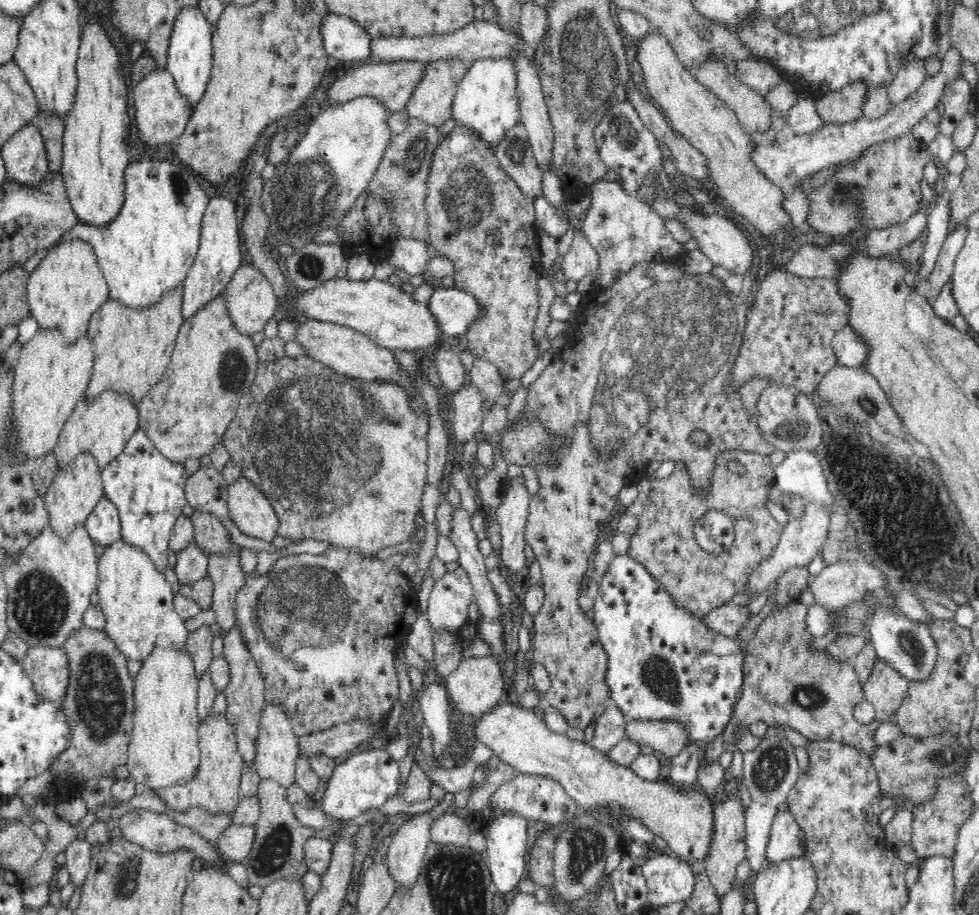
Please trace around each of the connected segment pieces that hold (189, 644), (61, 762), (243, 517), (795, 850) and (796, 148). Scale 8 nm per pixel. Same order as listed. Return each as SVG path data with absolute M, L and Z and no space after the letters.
M203 625L194 631L190 631L185 640L184 648L192 656L198 680L202 673L209 669L213 660L212 637L214 635L215 633L210 629L210 625Z
M84 626L74 629L62 648L65 649L69 660L70 678L66 696L59 703L59 707L70 724L70 742L64 752L52 760L48 769L56 776L54 788L59 788L58 791L63 792L65 796L74 796L80 794L80 777L84 782L96 777L111 777L114 775L115 766L126 764L127 750L133 733L134 681L128 673L127 659L104 630Z
M241 477L227 488L228 515L242 533L271 542L279 530L279 519L266 495Z
M788 809L777 811L773 816L766 848L766 865L776 865L804 855L806 846L803 832Z
M951 46L946 52L946 56L941 60L940 70L934 75L928 76L914 94L911 94L902 102L893 104L892 108L880 118L868 119L863 117L834 128L826 124L814 132L782 140L776 146L762 146L762 148L758 146L758 164L762 164L762 168L766 168L766 175L764 176L783 192L790 194L792 184L798 182L802 176L820 172L820 170L824 170L832 164L854 160L854 157L860 155L870 144L910 132L911 128L918 124L927 112L936 107L942 92L946 90L946 86L954 78L963 74L962 67L960 67L961 62L961 52L955 46Z

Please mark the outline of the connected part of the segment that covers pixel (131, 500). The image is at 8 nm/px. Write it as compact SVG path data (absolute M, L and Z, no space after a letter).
M136 429L118 454L101 470L103 493L106 493L119 512L121 538L126 543L146 551L158 571L168 566L169 538L172 528L186 504L185 484L189 477L181 462L169 460L155 447L146 431Z

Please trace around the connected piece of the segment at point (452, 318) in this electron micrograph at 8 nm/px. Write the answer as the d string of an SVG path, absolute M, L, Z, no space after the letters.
M438 288L427 302L446 339L466 335L466 330L482 316L482 306L470 292Z

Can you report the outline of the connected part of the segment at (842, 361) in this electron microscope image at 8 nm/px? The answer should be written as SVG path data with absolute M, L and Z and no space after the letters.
M846 325L838 331L831 341L831 346L838 365L865 370L863 367L868 360L868 345L860 339L860 335L854 331L852 326Z

